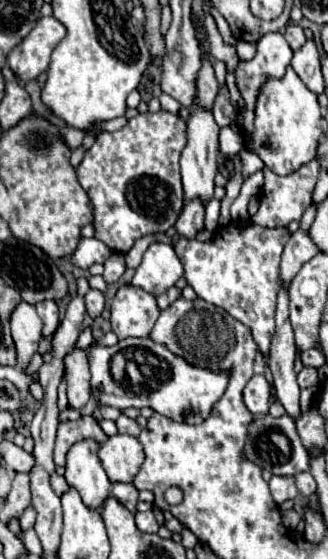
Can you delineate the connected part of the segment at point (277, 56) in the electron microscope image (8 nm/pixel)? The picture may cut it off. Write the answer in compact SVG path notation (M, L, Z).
M269 33L263 35L257 41L257 55L249 61L239 61L235 67L237 87L245 101L245 107L241 109L243 121L243 133L253 133L253 119L255 119L255 103L261 87L267 79L283 79L285 69L293 57L291 47L287 45L285 37L281 33Z

